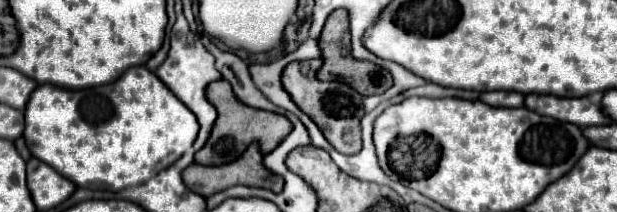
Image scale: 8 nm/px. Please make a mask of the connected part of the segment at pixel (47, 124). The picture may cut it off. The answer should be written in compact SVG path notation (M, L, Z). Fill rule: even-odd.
M135 66L135 68L127 70L117 82L107 84L107 86L89 88L89 90L67 90L67 88L59 88L59 86L51 86L51 84L37 86L29 98L27 108L25 108L25 132L23 132L23 136L25 136L27 146L35 158L47 162L51 168L55 168L65 178L71 178L71 182L75 186L117 192L123 188L139 186L139 184L147 182L147 178L153 178L155 174L159 174L159 170L165 170L167 166L171 166L171 162L175 162L175 158L179 158L179 154L183 154L185 150L191 148L191 142L195 142L197 132L199 132L199 122L195 122L195 114L191 114L191 110L187 110L187 106L183 106L183 102L179 102L179 98L175 98L175 94L171 94L171 90L167 90L167 86L163 86L163 82L159 82L159 78L155 78L155 74L151 70L147 70L145 66Z

